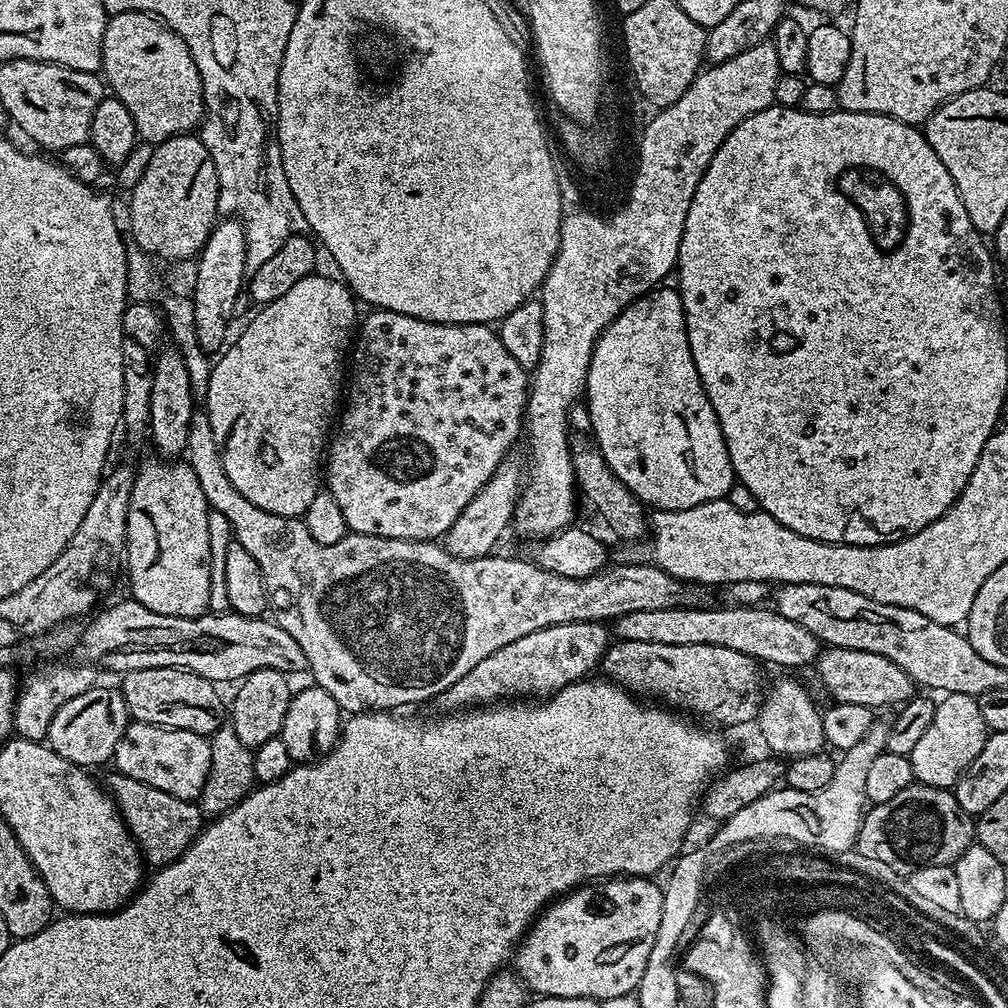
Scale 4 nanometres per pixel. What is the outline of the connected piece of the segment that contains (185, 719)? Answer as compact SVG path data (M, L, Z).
M181 668L130 670L119 677L118 690L135 722L146 722L159 728L190 730L199 736L211 737L226 716L226 704L220 701L221 690L215 683Z

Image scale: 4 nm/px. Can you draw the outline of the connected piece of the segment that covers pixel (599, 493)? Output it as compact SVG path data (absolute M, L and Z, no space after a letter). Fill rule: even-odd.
M577 406L568 413L568 445L574 462L576 484L581 493L588 495L590 503L596 507L596 512L608 523L608 528L616 536L624 540L636 540L646 532L646 508L632 491L624 485L610 470L602 450L589 435L587 407ZM585 432L585 433L584 433ZM645 512L645 516L644 516ZM644 532L644 533L643 533Z

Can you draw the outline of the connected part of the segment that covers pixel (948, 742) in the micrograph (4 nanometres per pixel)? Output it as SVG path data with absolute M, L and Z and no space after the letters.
M953 692L941 695L934 710L934 719L912 751L910 759L913 777L926 786L955 789L966 766L970 766L970 762L978 758L982 746L986 746L989 735L986 721L982 719L982 710L978 710L976 697Z

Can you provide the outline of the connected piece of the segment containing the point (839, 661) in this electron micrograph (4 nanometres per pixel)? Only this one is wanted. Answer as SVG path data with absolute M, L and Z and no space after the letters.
M825 647L816 657L814 671L821 686L837 704L855 702L857 706L879 710L887 704L899 706L914 695L914 681L908 677L906 670L902 670L902 666L894 666L890 658L882 658L882 654L869 654L867 650Z

